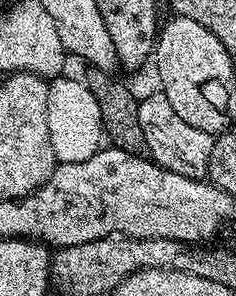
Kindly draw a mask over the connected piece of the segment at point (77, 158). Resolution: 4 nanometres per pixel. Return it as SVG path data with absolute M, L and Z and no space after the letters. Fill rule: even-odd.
M68 76L51 78L48 87L50 143L56 152L57 162L82 163L82 159L90 159L105 144L106 130L102 111L98 111L98 99L94 99L83 80L75 81Z

